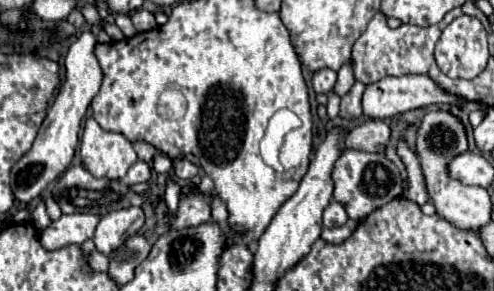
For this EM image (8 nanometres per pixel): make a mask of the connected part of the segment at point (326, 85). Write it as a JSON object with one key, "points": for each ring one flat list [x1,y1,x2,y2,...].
{"points":[[320,69,312,77,312,87,316,93,328,95,334,89,334,85,336,85,336,71,332,69]]}

